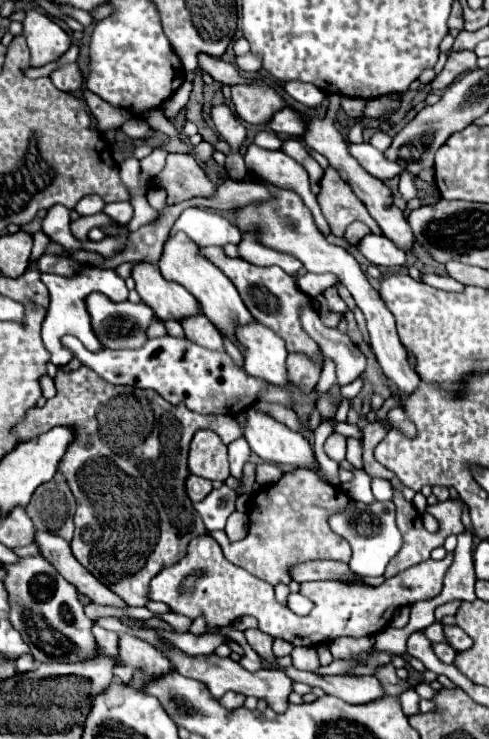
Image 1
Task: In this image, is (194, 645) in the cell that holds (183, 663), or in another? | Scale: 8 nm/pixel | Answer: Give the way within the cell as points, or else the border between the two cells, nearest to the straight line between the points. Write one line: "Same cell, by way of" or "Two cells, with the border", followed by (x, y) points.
Two cells, with the border (157, 634), (162, 634), (164, 638), (168, 638), (172, 644), (178, 646), (180, 650), (191, 656), (212, 654), (214, 652)

